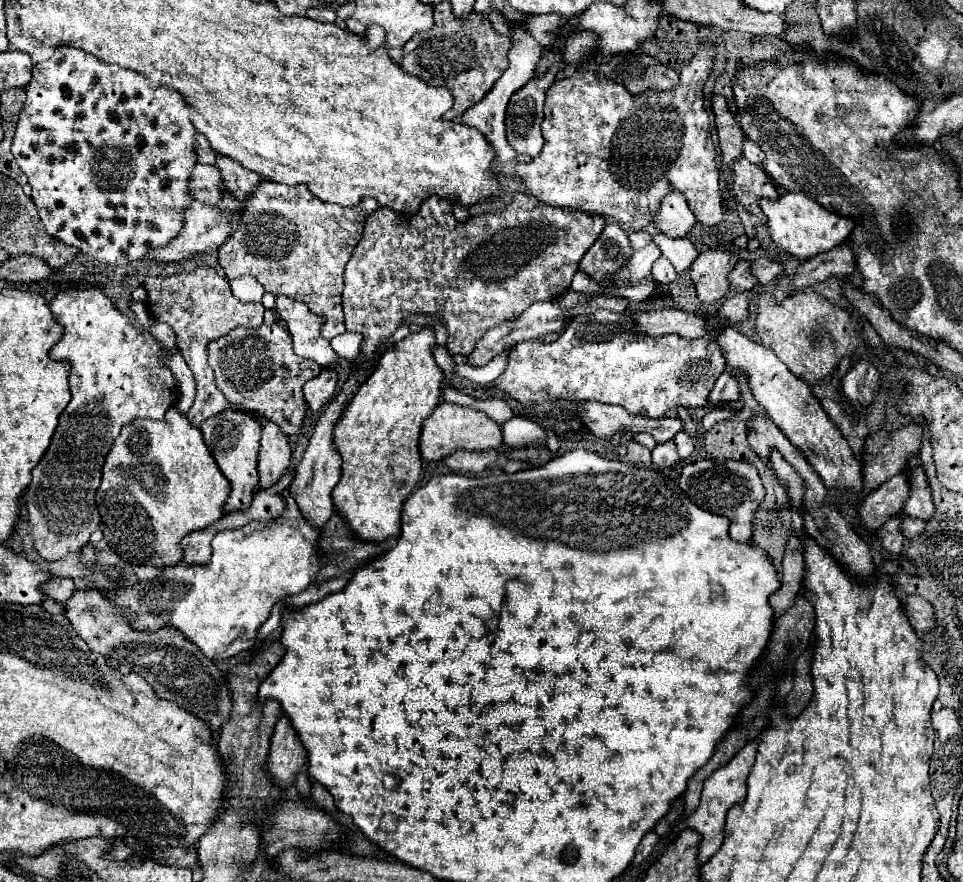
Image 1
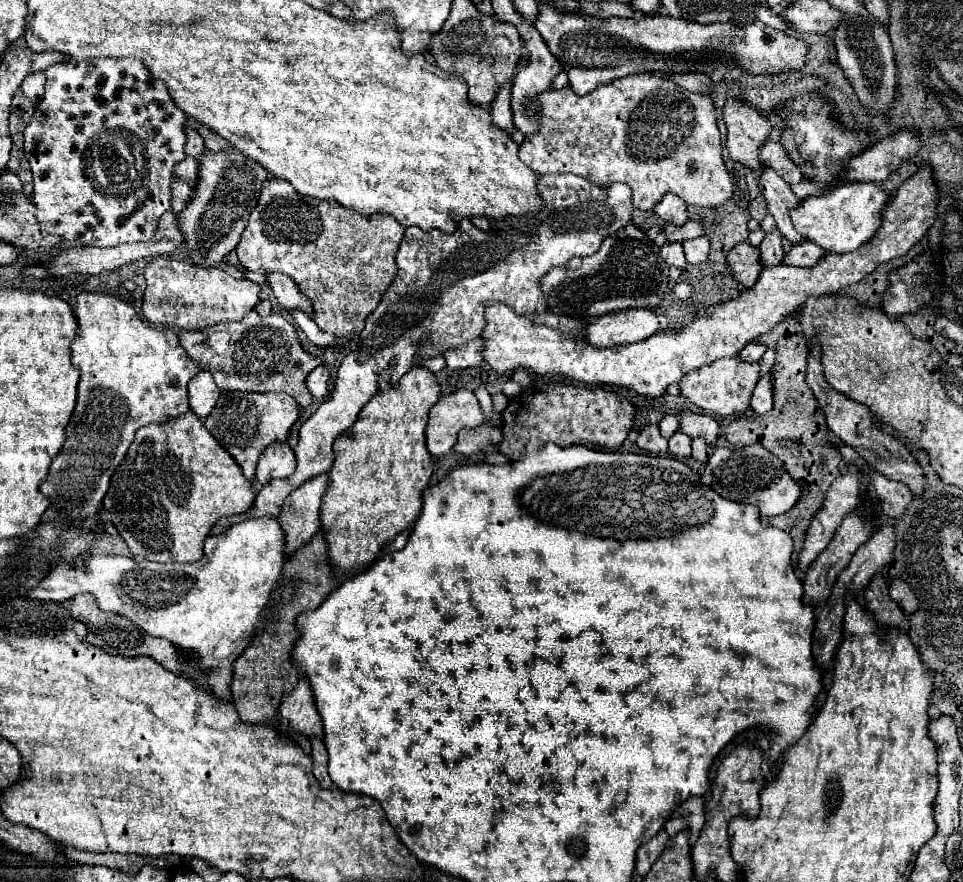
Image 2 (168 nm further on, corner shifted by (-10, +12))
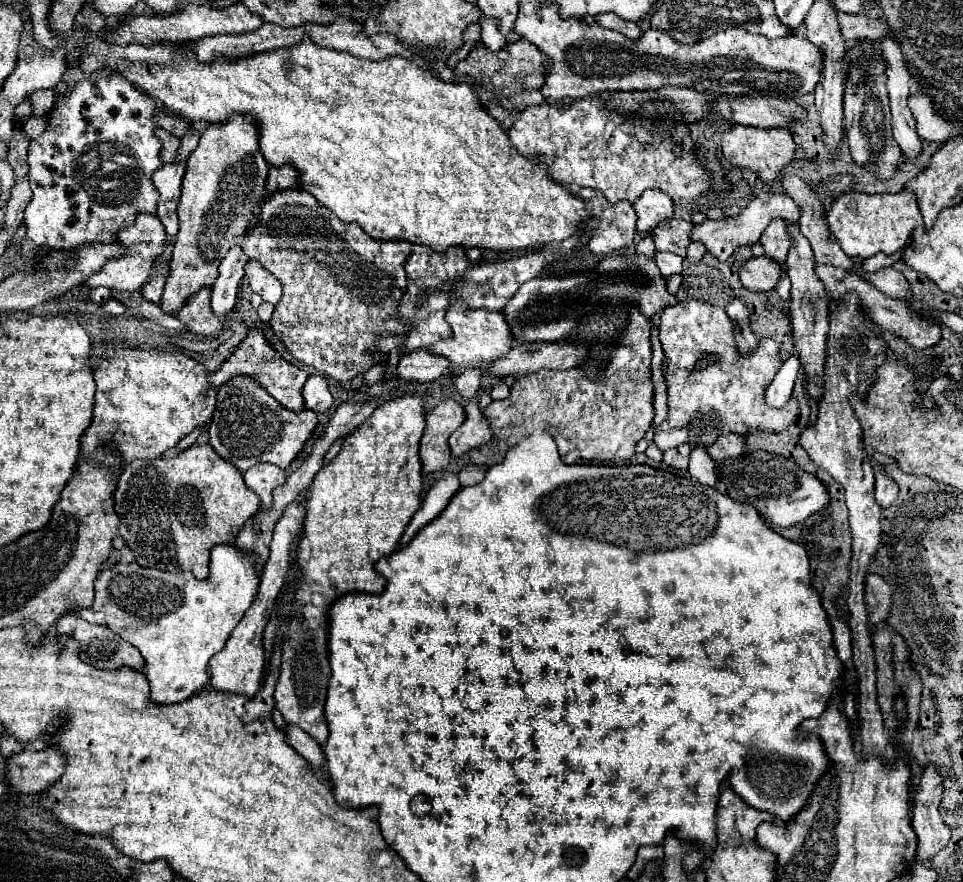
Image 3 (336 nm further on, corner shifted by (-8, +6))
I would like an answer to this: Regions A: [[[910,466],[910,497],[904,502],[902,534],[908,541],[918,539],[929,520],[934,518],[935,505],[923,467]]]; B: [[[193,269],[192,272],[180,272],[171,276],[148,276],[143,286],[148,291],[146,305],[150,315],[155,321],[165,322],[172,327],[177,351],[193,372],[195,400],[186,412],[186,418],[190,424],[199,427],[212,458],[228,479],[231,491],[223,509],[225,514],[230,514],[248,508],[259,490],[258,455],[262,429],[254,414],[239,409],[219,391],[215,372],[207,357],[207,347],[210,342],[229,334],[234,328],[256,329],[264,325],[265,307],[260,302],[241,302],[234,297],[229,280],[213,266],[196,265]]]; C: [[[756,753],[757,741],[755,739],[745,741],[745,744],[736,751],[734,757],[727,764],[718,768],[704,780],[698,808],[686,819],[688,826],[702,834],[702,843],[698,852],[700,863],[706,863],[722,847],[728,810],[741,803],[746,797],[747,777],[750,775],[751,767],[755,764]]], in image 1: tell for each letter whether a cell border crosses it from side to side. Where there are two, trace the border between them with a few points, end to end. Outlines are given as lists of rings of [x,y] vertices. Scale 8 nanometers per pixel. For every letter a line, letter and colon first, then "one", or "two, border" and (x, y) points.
A: two, border (904, 514), (918, 517), (927, 522)
B: two, border (238, 409), (224, 409), (216, 415), (208, 417), (199, 426)
C: one

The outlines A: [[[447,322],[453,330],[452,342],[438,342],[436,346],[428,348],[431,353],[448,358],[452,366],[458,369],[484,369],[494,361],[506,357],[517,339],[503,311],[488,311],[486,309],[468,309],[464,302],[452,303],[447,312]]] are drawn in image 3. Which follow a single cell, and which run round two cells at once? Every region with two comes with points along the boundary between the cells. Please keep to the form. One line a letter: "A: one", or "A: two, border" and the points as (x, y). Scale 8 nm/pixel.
A: one

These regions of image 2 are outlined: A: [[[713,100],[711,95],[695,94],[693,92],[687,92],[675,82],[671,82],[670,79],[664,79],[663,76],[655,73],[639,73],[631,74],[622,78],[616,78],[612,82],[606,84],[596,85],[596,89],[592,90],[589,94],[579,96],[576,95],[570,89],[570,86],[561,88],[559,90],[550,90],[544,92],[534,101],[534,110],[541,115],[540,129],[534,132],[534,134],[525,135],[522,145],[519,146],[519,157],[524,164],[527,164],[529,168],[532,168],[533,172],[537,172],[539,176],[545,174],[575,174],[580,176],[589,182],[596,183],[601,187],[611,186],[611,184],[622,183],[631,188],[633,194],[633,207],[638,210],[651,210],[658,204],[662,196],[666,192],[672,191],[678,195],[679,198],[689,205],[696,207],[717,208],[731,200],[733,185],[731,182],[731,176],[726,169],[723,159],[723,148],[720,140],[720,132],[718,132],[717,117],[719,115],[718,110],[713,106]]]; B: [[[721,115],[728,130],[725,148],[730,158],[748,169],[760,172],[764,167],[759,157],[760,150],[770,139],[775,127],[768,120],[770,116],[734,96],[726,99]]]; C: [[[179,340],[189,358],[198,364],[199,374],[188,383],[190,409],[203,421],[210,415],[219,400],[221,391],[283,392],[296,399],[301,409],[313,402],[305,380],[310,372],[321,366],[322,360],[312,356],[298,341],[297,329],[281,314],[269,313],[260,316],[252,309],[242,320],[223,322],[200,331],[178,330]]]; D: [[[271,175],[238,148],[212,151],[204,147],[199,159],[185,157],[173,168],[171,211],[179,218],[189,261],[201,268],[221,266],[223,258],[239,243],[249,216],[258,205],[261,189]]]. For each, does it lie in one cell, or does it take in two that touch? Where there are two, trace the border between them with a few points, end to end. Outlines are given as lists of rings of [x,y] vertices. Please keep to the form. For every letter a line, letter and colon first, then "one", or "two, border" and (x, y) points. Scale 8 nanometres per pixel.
A: one
B: one
C: two, border (199, 371), (206, 369), (212, 376), (215, 386), (220, 391)
D: two, border (199, 159), (197, 180), (191, 191), (188, 203), (177, 214), (177, 217)

